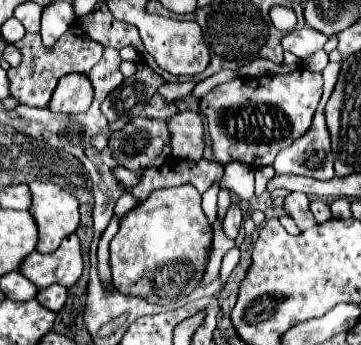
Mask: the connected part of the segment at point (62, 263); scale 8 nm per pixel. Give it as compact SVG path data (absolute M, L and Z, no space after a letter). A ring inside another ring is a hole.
M70 234L60 242L60 246L52 254L32 252L20 264L20 272L32 280L38 288L60 284L60 286L74 286L82 274L82 252L80 240L76 234Z

